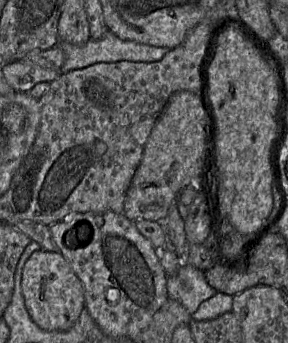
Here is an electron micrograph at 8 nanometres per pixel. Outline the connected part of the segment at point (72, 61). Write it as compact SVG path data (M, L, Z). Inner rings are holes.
M110 31L99 40L89 39L83 46L59 42L65 61L59 70L67 73L97 63L119 61L152 63L160 61L171 49L122 40Z

